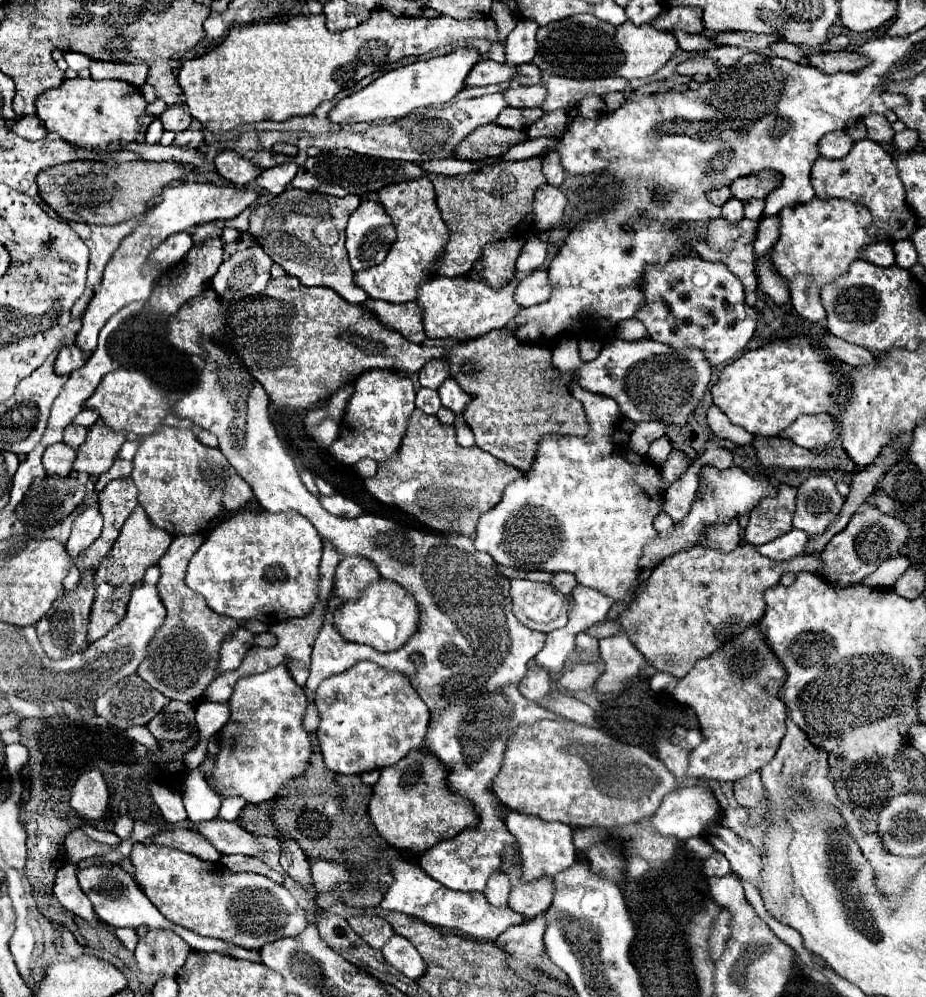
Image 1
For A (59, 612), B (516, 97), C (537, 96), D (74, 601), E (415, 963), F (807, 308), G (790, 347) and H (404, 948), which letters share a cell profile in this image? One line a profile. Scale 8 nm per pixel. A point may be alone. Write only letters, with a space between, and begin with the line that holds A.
A D
B C
E H
F
G

